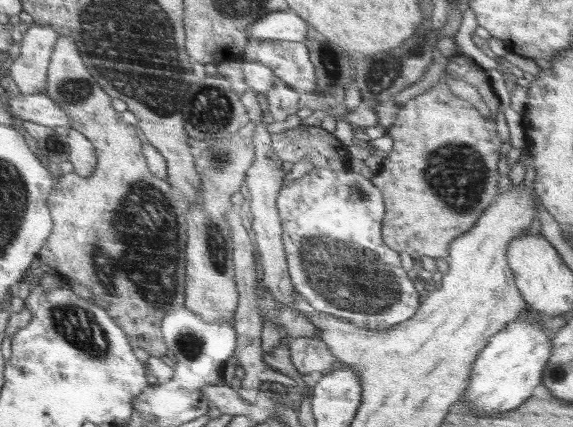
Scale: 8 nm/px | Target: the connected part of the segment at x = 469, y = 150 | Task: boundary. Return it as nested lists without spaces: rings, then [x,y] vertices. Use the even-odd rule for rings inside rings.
[[[441,81],[437,88],[433,87],[431,90],[419,94],[419,96],[409,100],[409,102],[401,107],[395,122],[386,128],[386,134],[393,139],[393,150],[388,152],[388,156],[383,159],[380,172],[370,180],[373,186],[382,192],[382,197],[385,200],[385,218],[383,218],[383,228],[381,228],[383,240],[385,240],[385,244],[387,244],[389,248],[393,248],[393,250],[397,250],[397,252],[407,252],[413,259],[421,258],[421,256],[446,258],[450,244],[459,238],[459,236],[463,236],[465,232],[469,232],[471,228],[473,228],[473,225],[478,222],[479,217],[485,212],[485,209],[497,199],[497,185],[499,184],[500,178],[498,161],[500,160],[500,148],[503,142],[497,133],[495,118],[493,116],[487,118],[481,116],[479,111],[469,102],[453,96],[453,94],[449,92],[447,84]]]

